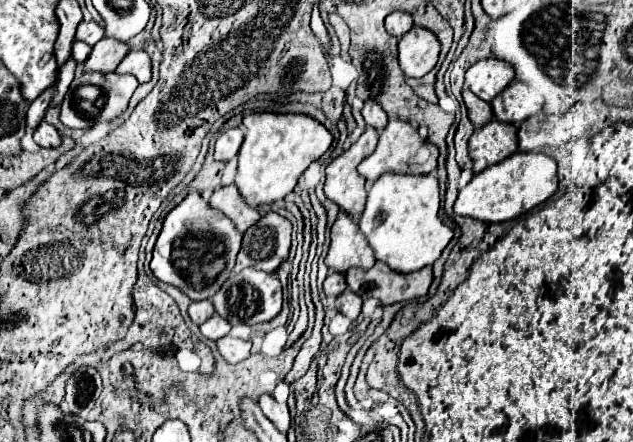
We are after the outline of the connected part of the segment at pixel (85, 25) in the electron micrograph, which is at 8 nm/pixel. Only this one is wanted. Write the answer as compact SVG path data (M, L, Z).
M82 20L82 24L78 26L78 32L76 32L76 38L82 40L82 42L86 42L86 44L90 44L90 46L94 46L98 40L102 40L102 36L104 36L102 26L98 26L92 20L90 22Z

